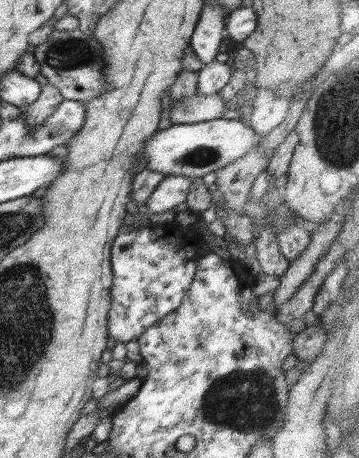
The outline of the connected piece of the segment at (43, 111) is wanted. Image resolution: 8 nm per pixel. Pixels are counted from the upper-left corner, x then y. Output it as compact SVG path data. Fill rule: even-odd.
M48 82L42 86L39 98L33 104L23 108L26 128L30 132L36 130L36 126L41 126L64 101L59 89Z

